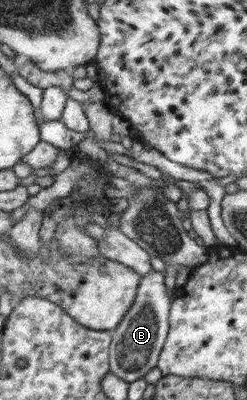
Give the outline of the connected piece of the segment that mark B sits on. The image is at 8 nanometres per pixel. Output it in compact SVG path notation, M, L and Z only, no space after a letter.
M150 270L141 277L136 299L119 325L111 332L110 371L116 378L130 384L142 377L148 369L157 365L160 350L167 339L169 327L168 305L170 299L166 295L164 282L167 280L165 271Z

